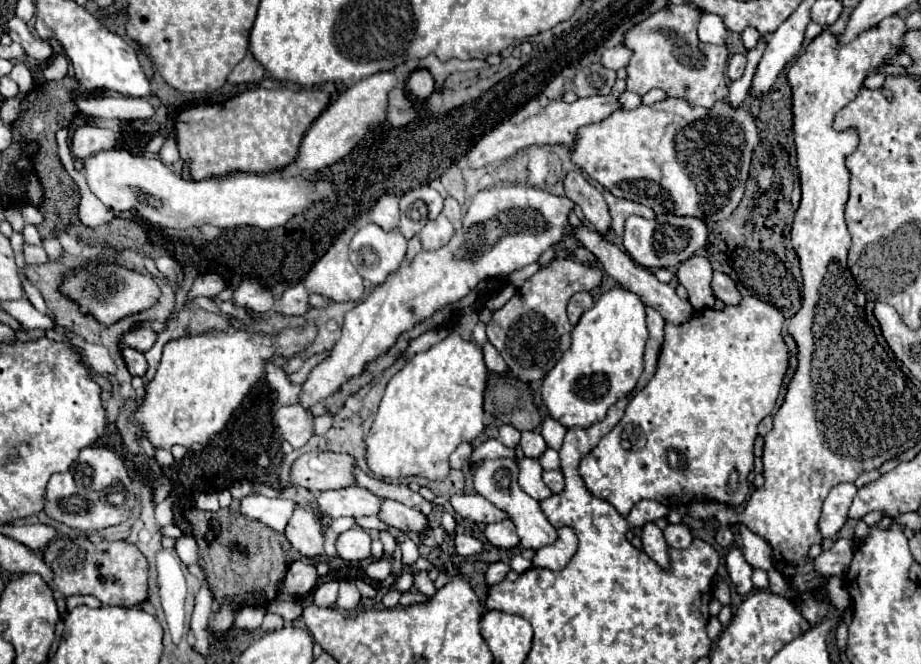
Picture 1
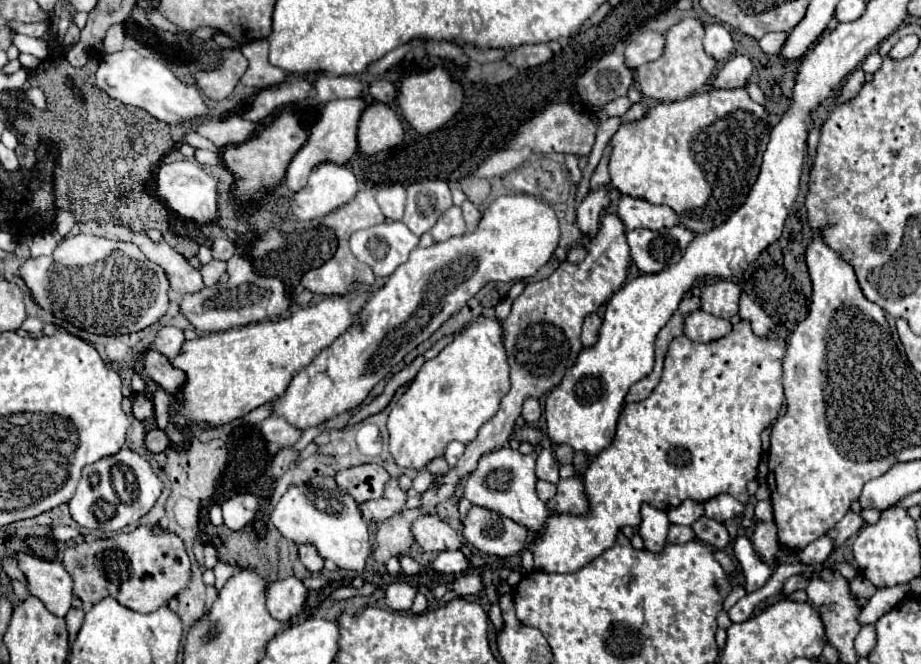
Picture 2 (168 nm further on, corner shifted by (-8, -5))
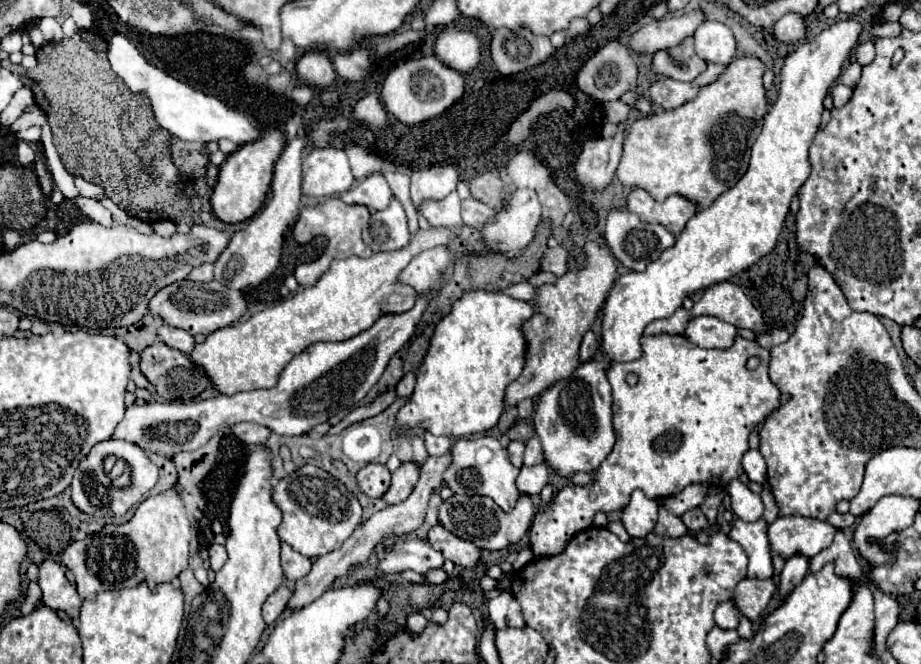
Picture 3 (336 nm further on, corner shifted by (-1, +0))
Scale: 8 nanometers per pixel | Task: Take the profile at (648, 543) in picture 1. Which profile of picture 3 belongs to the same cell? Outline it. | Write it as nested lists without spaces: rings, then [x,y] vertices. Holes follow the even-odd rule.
[[[634,491],[630,503],[622,509],[622,525],[630,537],[646,537],[654,531],[658,519],[658,503],[648,499],[642,491]]]

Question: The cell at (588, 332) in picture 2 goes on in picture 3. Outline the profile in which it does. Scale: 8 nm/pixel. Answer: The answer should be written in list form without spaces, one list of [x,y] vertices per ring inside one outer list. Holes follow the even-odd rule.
[[[588,331],[582,339],[582,345],[580,345],[580,361],[586,363],[588,359],[594,359],[596,357],[596,351],[598,351],[598,341],[594,337],[592,331]]]

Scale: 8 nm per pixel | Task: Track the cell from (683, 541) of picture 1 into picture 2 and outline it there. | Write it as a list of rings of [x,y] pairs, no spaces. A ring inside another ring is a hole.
[[[673,524],[669,528],[667,542],[671,542],[671,544],[685,544],[689,540],[695,540],[695,534],[693,534],[691,526],[677,526],[677,524]]]

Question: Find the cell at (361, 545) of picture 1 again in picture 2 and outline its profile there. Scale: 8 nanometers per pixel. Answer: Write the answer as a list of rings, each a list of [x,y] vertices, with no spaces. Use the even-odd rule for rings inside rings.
[[[315,478],[305,486],[291,486],[269,514],[273,526],[291,542],[311,542],[323,558],[331,558],[343,570],[361,572],[371,558],[369,528],[357,510],[357,502],[341,494],[333,478]]]

